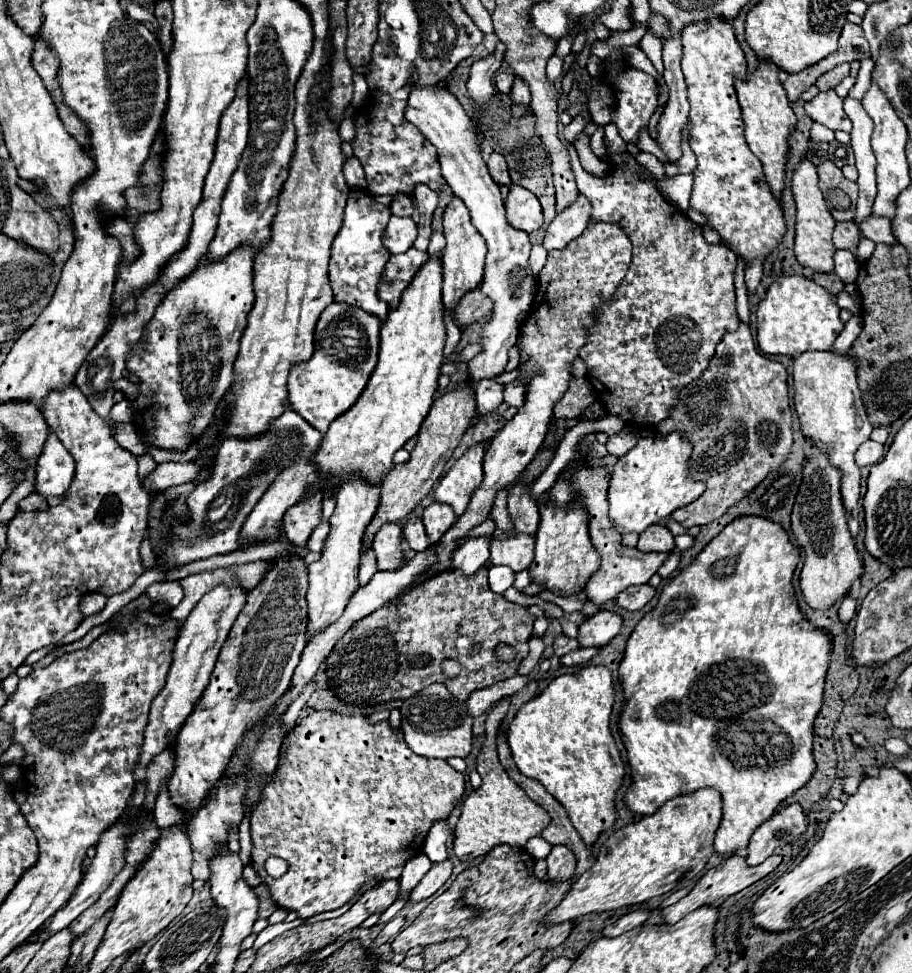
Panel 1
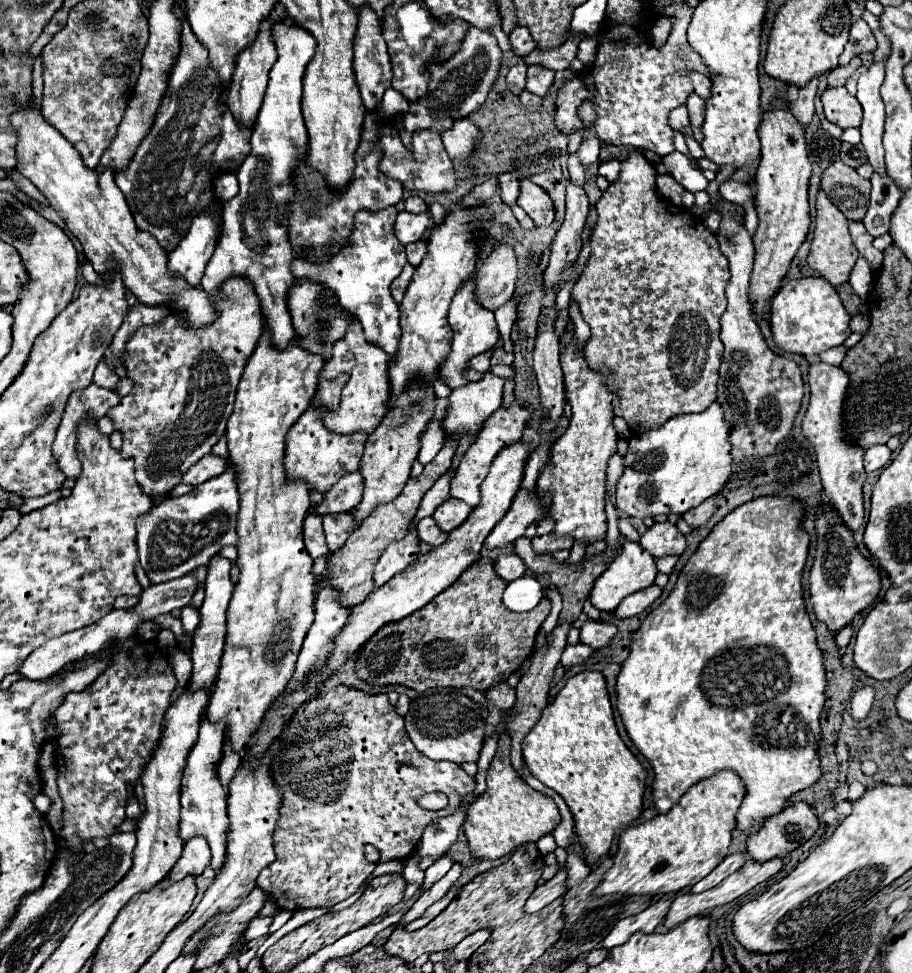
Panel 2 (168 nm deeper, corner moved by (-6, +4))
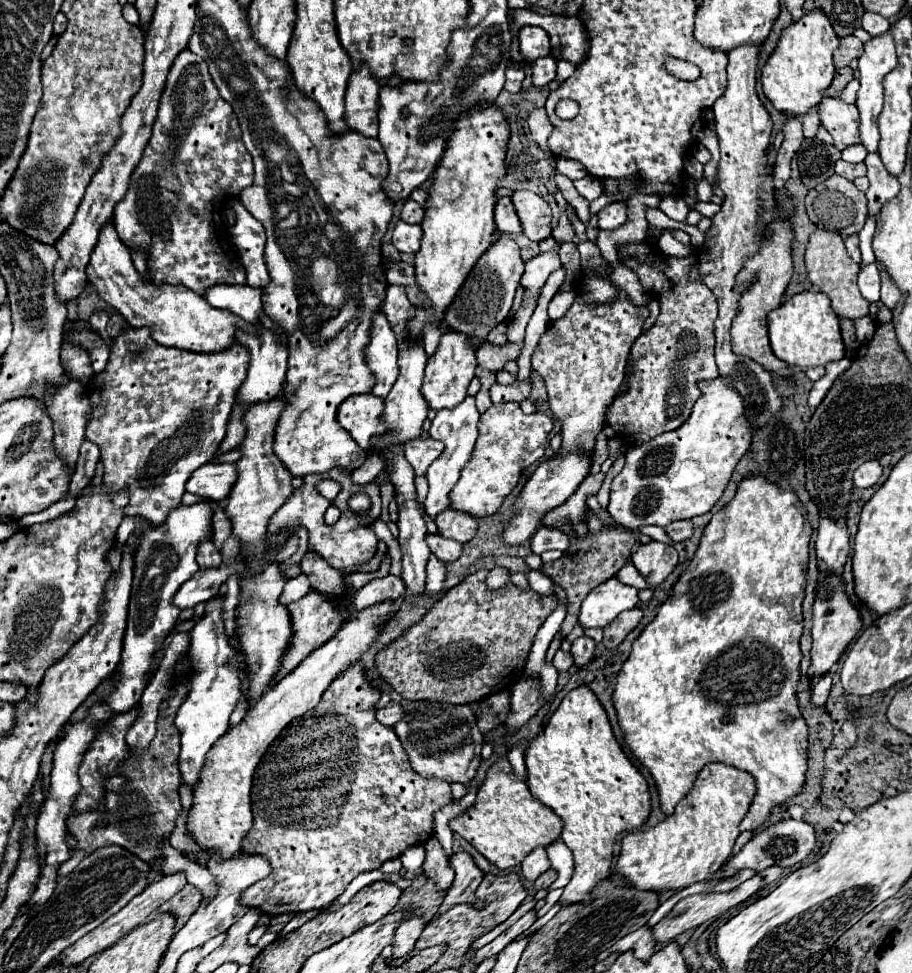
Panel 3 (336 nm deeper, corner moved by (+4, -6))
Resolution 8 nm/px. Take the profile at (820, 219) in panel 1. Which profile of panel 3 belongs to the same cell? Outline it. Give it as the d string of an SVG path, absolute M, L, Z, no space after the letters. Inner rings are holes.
M817 228L811 234L807 252L805 252L805 264L807 264L807 274L809 280L831 298L833 310L841 316L841 318L849 318L849 320L857 320L869 314L869 302L861 296L859 286L857 286L857 274L859 274L859 264L855 264L845 250L845 244L841 240L839 234L829 232L829 230L821 230Z

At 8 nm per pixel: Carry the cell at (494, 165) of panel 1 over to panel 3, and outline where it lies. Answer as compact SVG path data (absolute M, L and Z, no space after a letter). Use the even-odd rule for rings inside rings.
M499 198L497 200L497 206L495 206L495 224L497 224L499 232L507 232L507 234L521 234L523 232L511 198Z

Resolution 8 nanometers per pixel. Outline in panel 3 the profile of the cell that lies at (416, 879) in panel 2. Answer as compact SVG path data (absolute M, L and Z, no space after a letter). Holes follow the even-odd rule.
M415 844L415 848L407 848L401 854L401 862L403 862L403 868L407 872L419 872L421 866L423 866L423 860L425 860L423 844Z

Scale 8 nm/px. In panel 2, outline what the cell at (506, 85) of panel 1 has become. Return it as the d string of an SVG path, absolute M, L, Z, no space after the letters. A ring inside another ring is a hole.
M517 64L507 72L507 88L517 96L525 88L525 72L527 72L527 64Z

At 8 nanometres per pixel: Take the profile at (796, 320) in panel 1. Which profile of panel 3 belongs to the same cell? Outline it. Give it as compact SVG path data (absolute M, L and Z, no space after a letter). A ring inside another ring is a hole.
M807 290L795 294L787 302L783 302L777 310L769 312L767 324L769 324L769 340L775 356L789 366L799 366L799 368L825 366L845 356L839 318L831 308L829 296L823 292Z

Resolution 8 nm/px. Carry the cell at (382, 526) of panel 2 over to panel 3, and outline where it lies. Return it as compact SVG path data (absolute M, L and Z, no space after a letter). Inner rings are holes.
M311 590L307 596L303 596L301 600L289 604L289 618L291 618L291 626L293 626L293 640L289 644L289 650L285 650L283 658L281 658L281 668L277 672L277 678L273 678L273 684L277 684L281 678L285 678L297 664L301 664L311 652L315 652L319 646L323 646L325 642L329 642L329 638L333 638L333 634L337 634L337 630L343 624L343 618L353 612L353 592L347 590L347 598L345 598L349 610L339 608L333 600L327 600L323 594L317 594L315 590Z

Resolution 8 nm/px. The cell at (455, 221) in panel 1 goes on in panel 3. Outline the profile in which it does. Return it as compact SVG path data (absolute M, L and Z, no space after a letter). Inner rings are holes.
M447 330L441 338L437 354L429 358L429 364L425 368L425 380L421 386L421 394L427 406L433 410L443 410L443 408L453 408L461 404L461 400L467 396L467 386L471 378L475 376L475 368L477 368L477 358L475 358L475 350L469 346L469 338L453 330Z

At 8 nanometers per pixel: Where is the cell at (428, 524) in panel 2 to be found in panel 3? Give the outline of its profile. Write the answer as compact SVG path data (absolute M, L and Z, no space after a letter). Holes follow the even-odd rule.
M427 534L427 542L429 542L431 552L437 558L441 558L443 562L455 562L461 556L461 550L463 550L463 544L461 542L443 538L439 534Z

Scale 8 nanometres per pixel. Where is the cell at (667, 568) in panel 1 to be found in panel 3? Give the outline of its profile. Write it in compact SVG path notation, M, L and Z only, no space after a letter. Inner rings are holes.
M629 562L629 564L625 564L625 566L617 572L617 580L619 580L619 582L623 582L623 584L627 584L627 586L635 586L637 590L647 588L645 578L637 572L637 568L635 568L631 562Z

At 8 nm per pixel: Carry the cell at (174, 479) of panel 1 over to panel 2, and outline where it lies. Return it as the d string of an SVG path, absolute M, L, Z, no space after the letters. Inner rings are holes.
M207 454L203 456L197 464L193 464L185 474L183 474L183 484L191 484L191 486L197 486L201 484L203 480L211 478L211 476L217 476L219 472L223 472L223 468L227 468L227 460L219 458L219 456L213 456L213 454Z

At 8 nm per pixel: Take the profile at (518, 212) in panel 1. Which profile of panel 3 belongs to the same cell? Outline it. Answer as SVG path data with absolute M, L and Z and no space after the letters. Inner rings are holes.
M517 190L513 196L513 206L519 214L521 226L523 226L523 234L533 240L533 242L541 242L545 238L551 236L551 208L549 204L527 190Z

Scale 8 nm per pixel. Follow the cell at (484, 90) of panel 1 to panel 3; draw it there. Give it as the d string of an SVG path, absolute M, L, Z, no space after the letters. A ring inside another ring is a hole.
M525 26L519 32L519 42L521 42L521 56L531 62L537 60L541 56L547 56L551 50L549 44L549 34L543 28L535 28L535 26Z

